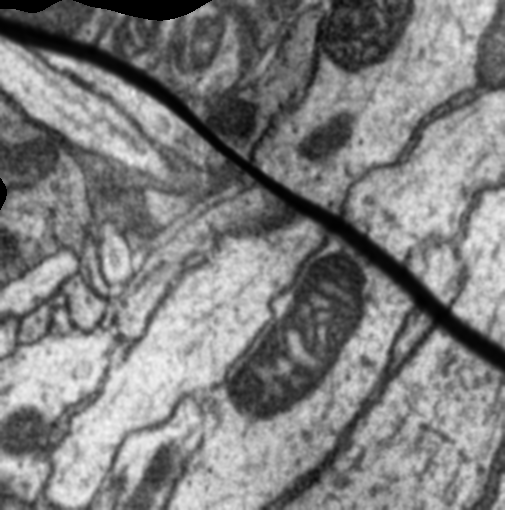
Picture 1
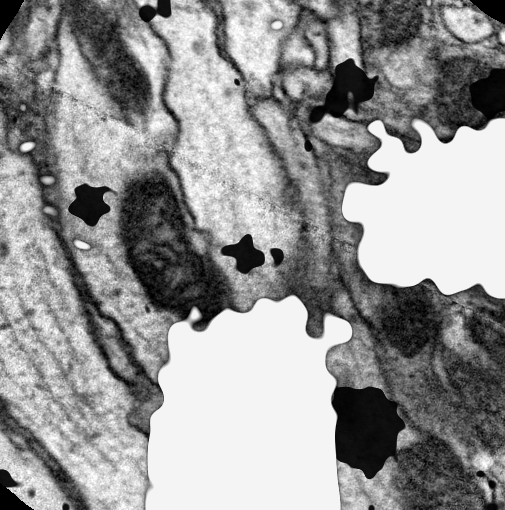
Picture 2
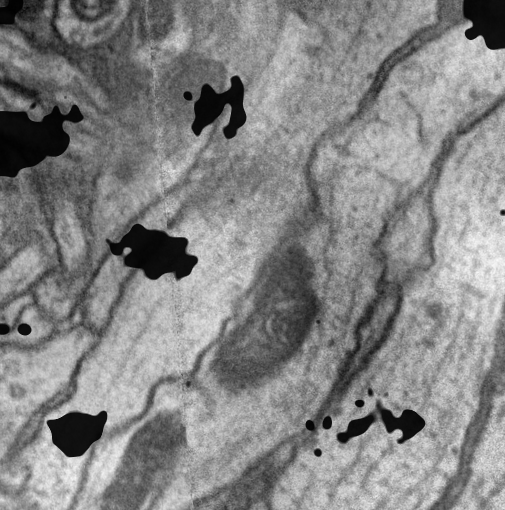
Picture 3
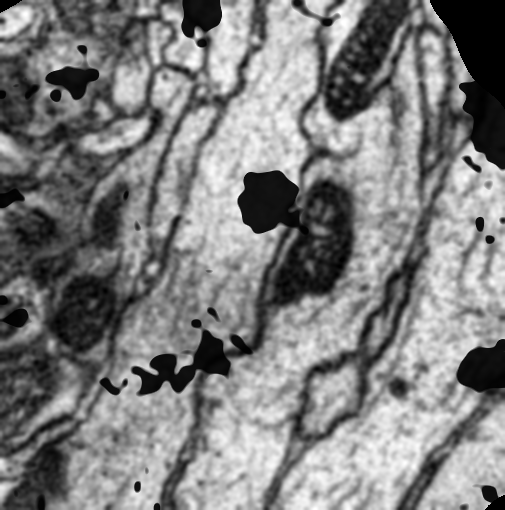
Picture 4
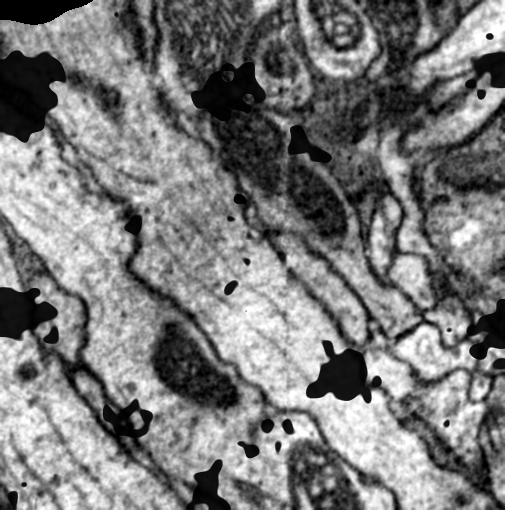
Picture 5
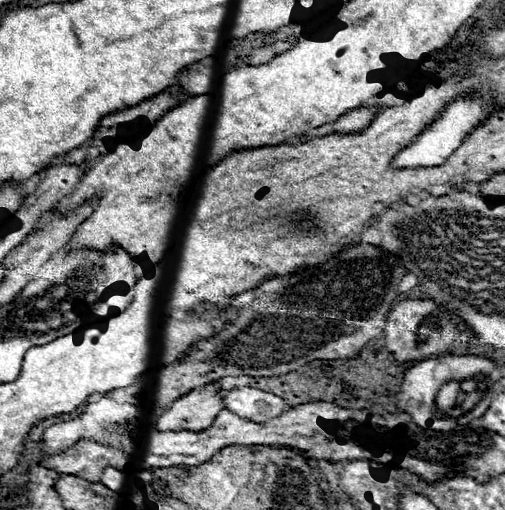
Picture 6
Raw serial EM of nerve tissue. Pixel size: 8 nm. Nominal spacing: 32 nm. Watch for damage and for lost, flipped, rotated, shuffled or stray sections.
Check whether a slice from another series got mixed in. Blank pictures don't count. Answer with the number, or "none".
none

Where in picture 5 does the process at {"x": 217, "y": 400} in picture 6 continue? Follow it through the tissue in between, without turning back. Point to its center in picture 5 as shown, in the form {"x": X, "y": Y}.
{"x": 410, "y": 272}

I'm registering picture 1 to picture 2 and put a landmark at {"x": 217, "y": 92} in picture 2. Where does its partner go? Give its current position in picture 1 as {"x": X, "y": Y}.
{"x": 136, "y": 376}

